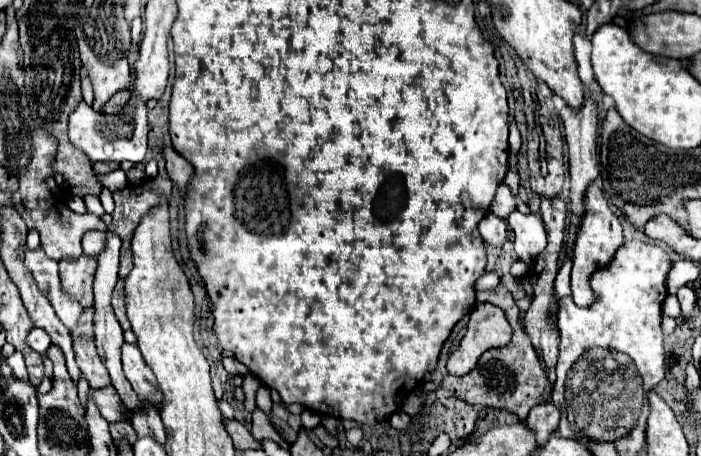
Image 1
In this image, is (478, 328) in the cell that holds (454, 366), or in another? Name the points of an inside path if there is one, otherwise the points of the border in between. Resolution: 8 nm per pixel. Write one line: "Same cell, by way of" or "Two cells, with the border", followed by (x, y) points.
Same cell, by way of (460, 367), (474, 345)

